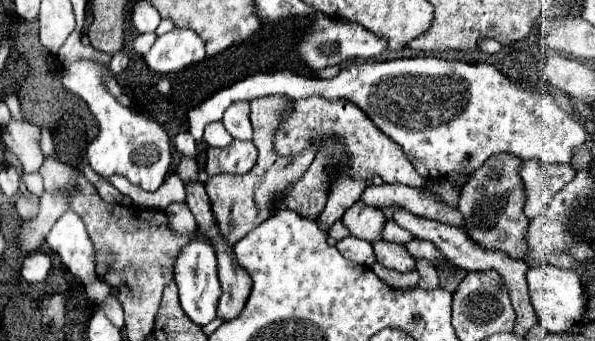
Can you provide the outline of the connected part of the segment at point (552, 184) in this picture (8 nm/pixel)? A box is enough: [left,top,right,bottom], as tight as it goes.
[521,160,575,216]

